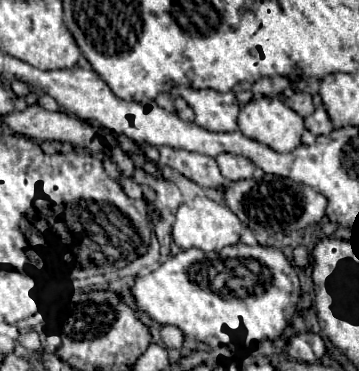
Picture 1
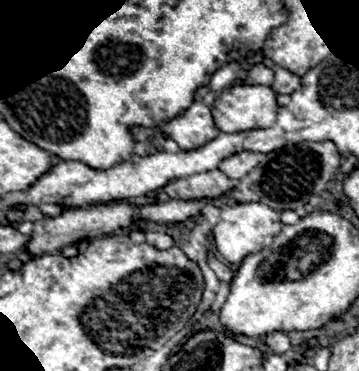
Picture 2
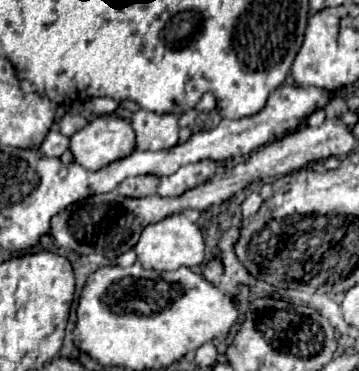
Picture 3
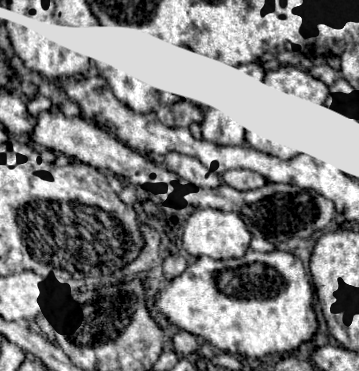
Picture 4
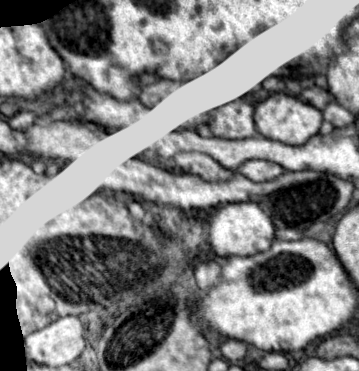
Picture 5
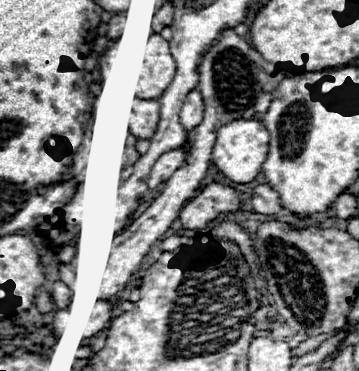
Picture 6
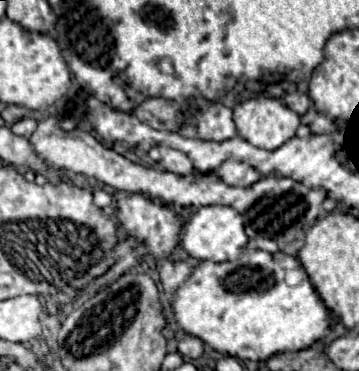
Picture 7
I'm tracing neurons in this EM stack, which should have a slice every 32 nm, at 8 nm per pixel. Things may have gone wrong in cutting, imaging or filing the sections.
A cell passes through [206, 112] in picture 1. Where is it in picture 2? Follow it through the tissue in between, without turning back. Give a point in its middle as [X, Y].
[191, 129]

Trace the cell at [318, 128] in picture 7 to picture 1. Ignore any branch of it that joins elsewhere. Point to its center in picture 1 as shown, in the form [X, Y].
[318, 123]

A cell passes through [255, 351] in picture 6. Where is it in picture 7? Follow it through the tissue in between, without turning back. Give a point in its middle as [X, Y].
[14, 319]

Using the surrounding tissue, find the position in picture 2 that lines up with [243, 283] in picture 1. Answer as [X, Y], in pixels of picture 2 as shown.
[307, 259]

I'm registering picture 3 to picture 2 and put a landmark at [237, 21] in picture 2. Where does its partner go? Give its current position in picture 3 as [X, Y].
[61, 67]

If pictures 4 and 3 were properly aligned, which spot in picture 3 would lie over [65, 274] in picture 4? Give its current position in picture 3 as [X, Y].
[323, 287]

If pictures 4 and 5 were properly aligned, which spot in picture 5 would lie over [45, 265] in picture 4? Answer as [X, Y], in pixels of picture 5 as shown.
[77, 305]

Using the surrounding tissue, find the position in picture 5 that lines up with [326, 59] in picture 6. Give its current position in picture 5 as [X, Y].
[358, 269]

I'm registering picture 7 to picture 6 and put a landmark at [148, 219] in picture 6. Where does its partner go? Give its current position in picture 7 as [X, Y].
[119, 164]

